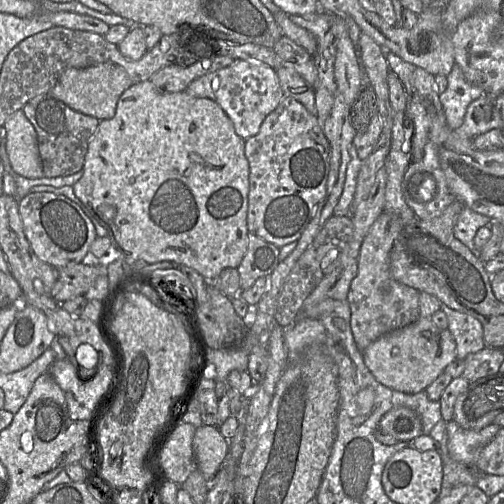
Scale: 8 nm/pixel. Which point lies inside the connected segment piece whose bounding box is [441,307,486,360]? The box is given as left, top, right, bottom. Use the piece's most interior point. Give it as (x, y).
(467, 331)

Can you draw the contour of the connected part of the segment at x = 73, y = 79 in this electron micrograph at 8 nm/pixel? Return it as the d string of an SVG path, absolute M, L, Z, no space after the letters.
M102 63L84 69L64 71L56 86L48 93L77 112L98 120L107 120L114 117L121 94L132 84L133 81L122 67Z

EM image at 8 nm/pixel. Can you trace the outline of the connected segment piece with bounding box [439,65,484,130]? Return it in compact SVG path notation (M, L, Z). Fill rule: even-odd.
M456 65L447 79L447 89L439 95L439 100L448 127L455 130L462 125L468 106L483 97L484 92L481 88L471 85Z

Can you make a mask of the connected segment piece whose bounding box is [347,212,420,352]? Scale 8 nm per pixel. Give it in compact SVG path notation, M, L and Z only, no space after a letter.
M382 212L361 244L357 273L347 294L350 308L350 327L361 352L381 336L413 324L419 318L420 292L396 281L390 272L390 252L405 225L396 215Z

